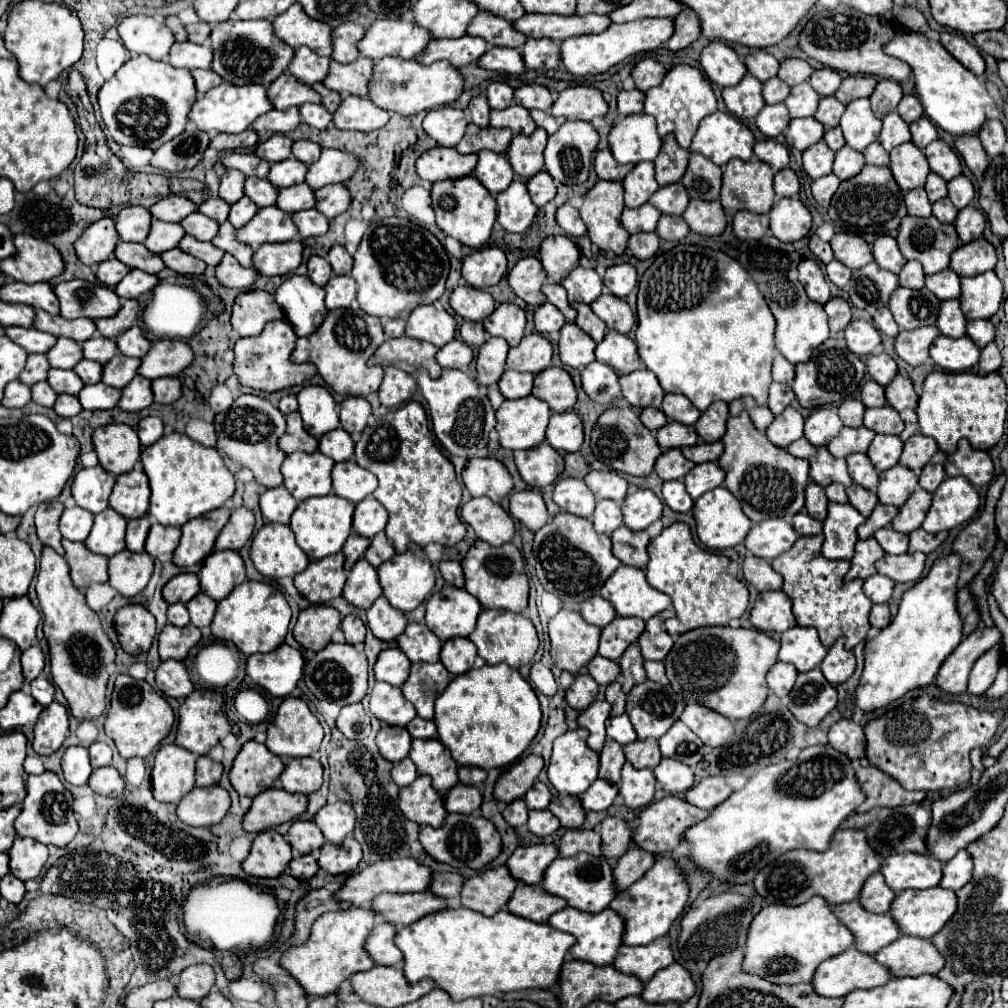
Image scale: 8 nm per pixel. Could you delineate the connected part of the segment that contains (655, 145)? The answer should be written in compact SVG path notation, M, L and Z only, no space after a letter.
M648 113L622 117L608 135L610 151L618 163L654 161L660 151L660 137L656 133L656 119Z

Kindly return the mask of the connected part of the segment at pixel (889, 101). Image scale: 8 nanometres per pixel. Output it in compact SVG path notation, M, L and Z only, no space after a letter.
M892 79L878 81L874 93L870 95L870 103L872 103L874 115L880 119L886 113L894 111L896 105L900 103L900 99L902 99L902 87L896 81L892 81Z

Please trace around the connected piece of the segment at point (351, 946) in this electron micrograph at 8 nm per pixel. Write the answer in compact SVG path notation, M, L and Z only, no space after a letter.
M350 907L350 909L338 909L320 915L314 925L310 939L304 945L290 947L284 957L282 965L302 983L308 995L328 995L340 987L344 979L358 971L372 969L376 961L366 951L366 937L370 935L370 929L376 923L376 917L380 917L374 909L362 909L362 907Z

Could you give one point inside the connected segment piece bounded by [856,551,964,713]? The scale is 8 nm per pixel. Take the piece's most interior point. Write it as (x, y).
(907, 654)

